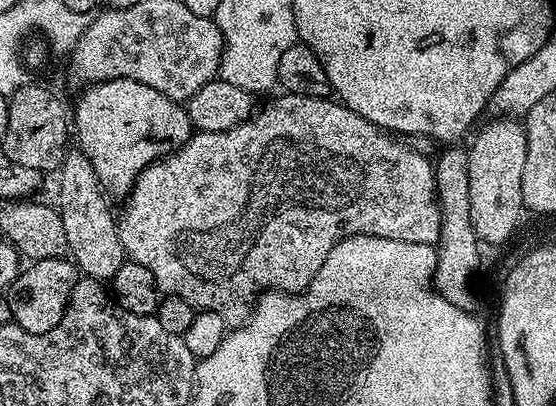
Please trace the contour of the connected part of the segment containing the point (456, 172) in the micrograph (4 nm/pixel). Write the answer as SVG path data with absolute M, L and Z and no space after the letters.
M463 145L447 147L435 160L437 199L440 204L440 239L435 246L437 251L434 285L451 304L461 310L472 311L473 278L481 262L481 242L471 224L471 194L468 149Z

